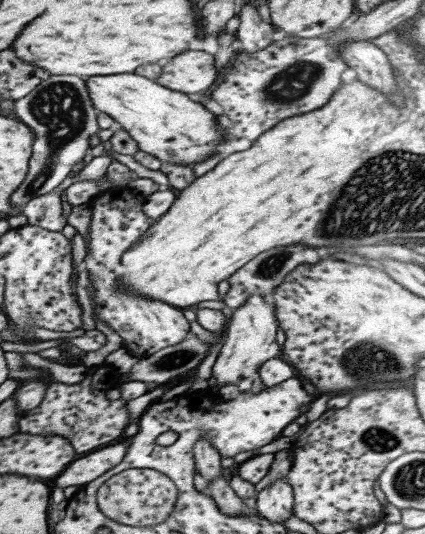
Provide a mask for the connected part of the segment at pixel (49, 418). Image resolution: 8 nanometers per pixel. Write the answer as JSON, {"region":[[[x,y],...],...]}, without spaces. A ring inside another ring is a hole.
{"region":[[[103,363],[90,367],[86,377],[76,384],[48,382],[42,401],[18,415],[19,433],[60,435],[68,440],[75,453],[82,454],[112,443],[122,435],[131,419],[126,411],[126,401],[122,398],[109,400],[105,396],[106,391],[120,385],[119,379],[120,374]]]}

